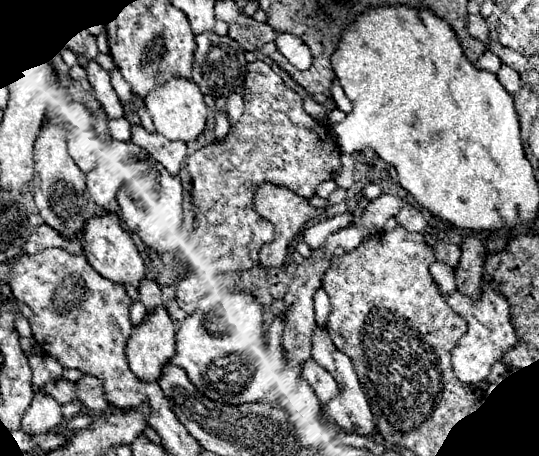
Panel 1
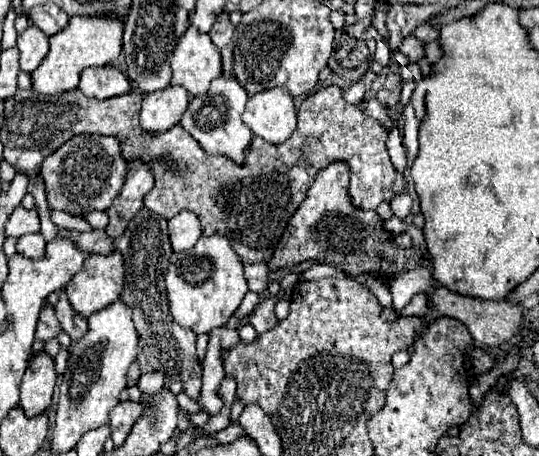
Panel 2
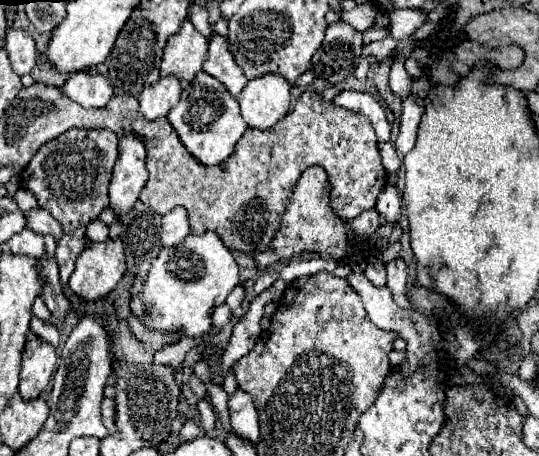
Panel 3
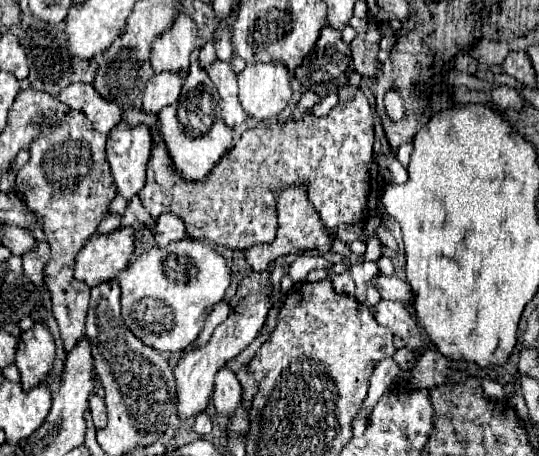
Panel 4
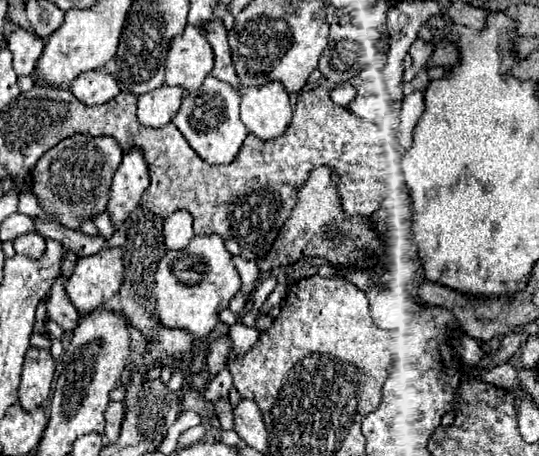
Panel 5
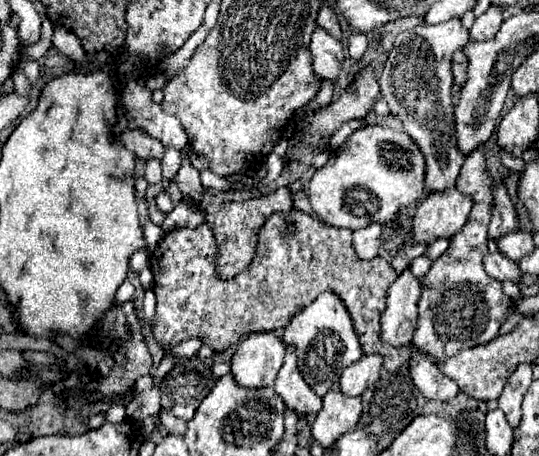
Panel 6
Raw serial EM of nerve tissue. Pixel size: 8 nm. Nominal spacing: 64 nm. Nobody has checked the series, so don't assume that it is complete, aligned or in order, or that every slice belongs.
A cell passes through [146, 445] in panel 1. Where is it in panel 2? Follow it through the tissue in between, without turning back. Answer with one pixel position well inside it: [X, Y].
[37, 389]

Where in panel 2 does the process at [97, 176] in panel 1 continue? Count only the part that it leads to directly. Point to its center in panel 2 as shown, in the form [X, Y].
[161, 112]

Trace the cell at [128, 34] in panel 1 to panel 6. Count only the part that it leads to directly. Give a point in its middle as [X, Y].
[232, 433]

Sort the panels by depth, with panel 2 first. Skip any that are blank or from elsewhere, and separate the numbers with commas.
2, 5, 3, 6, 4, 1

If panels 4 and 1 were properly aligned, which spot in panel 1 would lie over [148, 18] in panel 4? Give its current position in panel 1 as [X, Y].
[52, 131]

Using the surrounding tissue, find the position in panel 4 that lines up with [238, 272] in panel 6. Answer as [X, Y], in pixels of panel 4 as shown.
[295, 180]

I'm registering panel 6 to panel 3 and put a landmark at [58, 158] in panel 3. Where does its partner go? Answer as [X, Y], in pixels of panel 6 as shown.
[470, 325]

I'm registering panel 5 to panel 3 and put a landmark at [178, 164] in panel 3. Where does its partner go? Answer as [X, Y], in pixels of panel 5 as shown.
[179, 168]

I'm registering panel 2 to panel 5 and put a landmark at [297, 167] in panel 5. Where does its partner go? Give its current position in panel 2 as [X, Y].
[300, 168]

